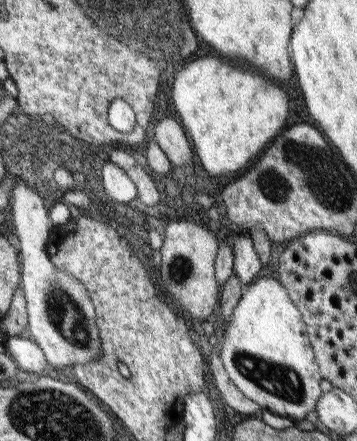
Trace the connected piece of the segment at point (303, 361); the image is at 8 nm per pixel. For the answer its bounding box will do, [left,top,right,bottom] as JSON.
[218,277,322,423]

